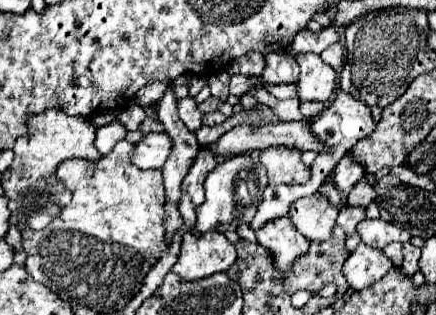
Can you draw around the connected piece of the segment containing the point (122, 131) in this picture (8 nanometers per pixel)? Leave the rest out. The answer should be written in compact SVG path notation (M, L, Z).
M114 120L114 122L98 128L96 130L96 140L94 140L98 152L100 154L110 154L112 148L114 148L114 144L126 138L126 132L128 130L124 128L124 124L120 120Z

